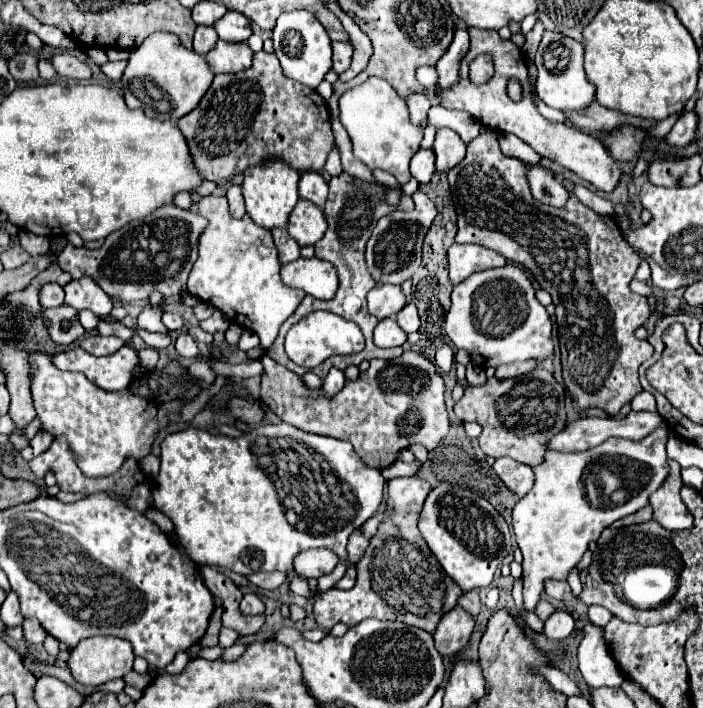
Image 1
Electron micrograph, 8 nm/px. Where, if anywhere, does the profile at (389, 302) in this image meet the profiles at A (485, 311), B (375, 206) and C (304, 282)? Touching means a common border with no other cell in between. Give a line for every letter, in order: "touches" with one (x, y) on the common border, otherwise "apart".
A: apart
B: touches (367, 305)
C: apart

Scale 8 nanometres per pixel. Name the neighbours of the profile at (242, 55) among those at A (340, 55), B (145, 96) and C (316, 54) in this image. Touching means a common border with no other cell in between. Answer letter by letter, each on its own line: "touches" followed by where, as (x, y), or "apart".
A: apart
B: touches (209, 66)
C: apart

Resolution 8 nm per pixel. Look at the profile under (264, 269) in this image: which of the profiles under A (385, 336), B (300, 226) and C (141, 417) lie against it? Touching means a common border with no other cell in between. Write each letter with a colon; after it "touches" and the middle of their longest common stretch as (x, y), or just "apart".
A: apart
B: apart
C: apart

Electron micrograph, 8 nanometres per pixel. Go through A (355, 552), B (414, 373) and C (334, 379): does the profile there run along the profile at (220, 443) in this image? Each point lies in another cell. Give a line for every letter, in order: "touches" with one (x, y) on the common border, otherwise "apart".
A: touches (346, 547)
B: touches (335, 438)
C: apart

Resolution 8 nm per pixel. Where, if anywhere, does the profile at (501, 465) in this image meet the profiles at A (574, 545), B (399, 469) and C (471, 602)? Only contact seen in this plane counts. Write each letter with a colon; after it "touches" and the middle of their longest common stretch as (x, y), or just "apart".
A: touches (532, 484)
B: apart
C: apart

